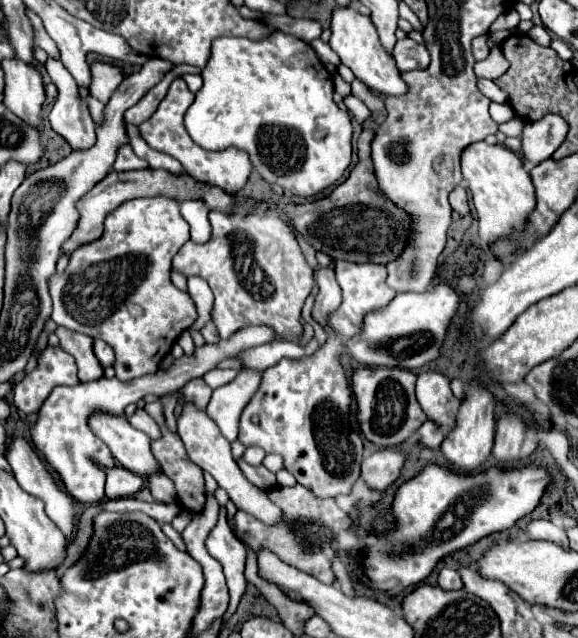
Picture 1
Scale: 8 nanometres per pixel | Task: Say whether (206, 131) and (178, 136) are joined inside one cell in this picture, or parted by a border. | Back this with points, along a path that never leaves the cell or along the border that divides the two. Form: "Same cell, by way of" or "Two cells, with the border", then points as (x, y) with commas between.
Two cells, with the border (195, 94), (194, 102), (190, 105), (184, 117), (184, 125), (190, 137), (200, 147), (210, 151), (221, 151), (228, 147), (238, 147), (241, 150)

